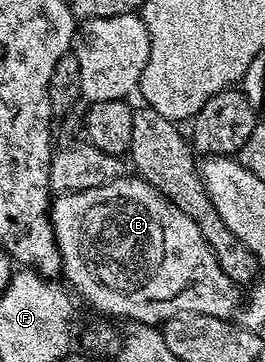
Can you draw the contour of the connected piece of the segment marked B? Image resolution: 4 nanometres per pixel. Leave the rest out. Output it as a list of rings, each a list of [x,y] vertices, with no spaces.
[[[126,175],[103,187],[60,194],[52,202],[51,216],[64,276],[69,276],[74,287],[95,308],[111,317],[126,317],[129,323],[157,327],[180,313],[229,319],[242,304],[242,290],[237,282],[227,279],[227,271],[219,267],[219,259],[215,259],[195,219],[179,211],[171,199],[164,197],[154,185],[142,181],[140,176]]]

